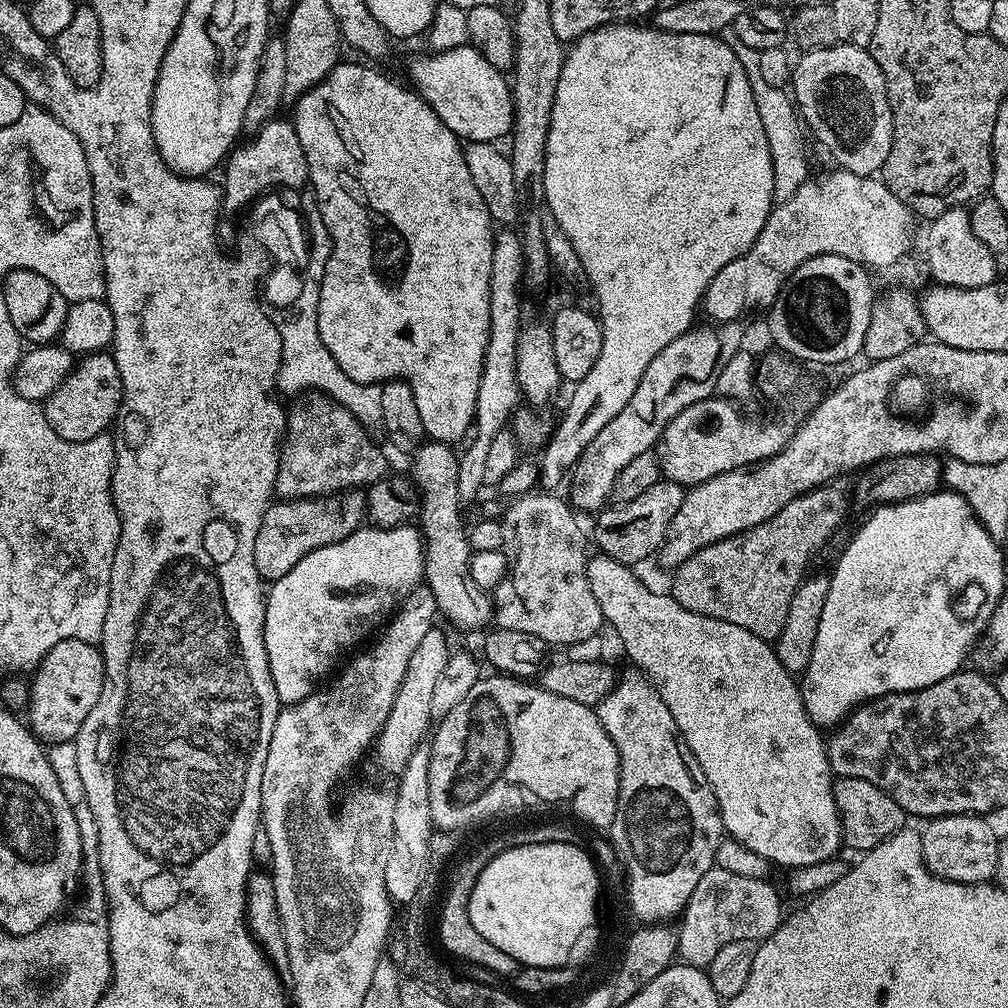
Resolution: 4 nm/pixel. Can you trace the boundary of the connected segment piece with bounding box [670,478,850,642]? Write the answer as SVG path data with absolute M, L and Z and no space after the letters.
M841 478L818 486L794 498L794 502L782 506L782 510L778 510L774 518L698 550L675 569L673 576L676 577L672 580L672 588L670 587L671 596L694 614L706 618L718 618L722 622L742 626L758 634L758 638L763 640L776 641L782 634L782 628L786 626L790 604L797 586L806 578L806 573L809 571L807 570L808 563L811 562L812 555L835 534L836 527L848 516L850 484L846 481L847 479Z

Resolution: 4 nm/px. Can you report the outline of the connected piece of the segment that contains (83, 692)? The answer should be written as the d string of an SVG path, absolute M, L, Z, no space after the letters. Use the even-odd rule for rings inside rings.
M81 640L58 642L47 652L34 669L36 677L30 680L30 699L26 705L26 723L32 729L37 740L45 745L67 744L75 741L78 730L82 730L82 722L86 722L86 714L94 710L104 685L104 656L97 645Z

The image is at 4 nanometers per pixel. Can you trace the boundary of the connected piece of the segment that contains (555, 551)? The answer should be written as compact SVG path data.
M539 491L541 492L538 496L537 494L529 494L527 496L518 496L515 497L511 501L512 504L508 508L508 520L506 519L506 548L510 553L510 575L505 578L505 580L500 583L498 587L494 590L494 596L496 596L496 621L494 621L495 627L497 628L505 628L506 630L522 630L522 634L534 634L534 638L542 638L549 646L556 646L556 644L565 644L565 646L571 646L573 644L581 644L582 642L586 642L592 636L600 636L602 630L600 627L605 627L606 621L604 615L602 614L602 610L598 606L598 598L594 598L594 590L590 590L590 582L588 581L588 561L590 559L589 553L584 553L584 532L580 529L580 520L581 517L579 515L576 516L552 516L552 508L556 508L560 504L560 500L556 497L556 494L549 494L547 491Z

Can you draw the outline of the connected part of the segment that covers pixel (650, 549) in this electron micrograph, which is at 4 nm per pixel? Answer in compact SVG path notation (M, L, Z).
M661 478L654 486L650 486L650 490L646 490L646 494L638 494L638 498L625 504L613 503L605 507L595 517L596 544L600 547L597 549L603 555L629 566L637 566L647 556L655 557L660 545L668 537L674 516L678 514L678 508L684 501L685 491L685 485Z

